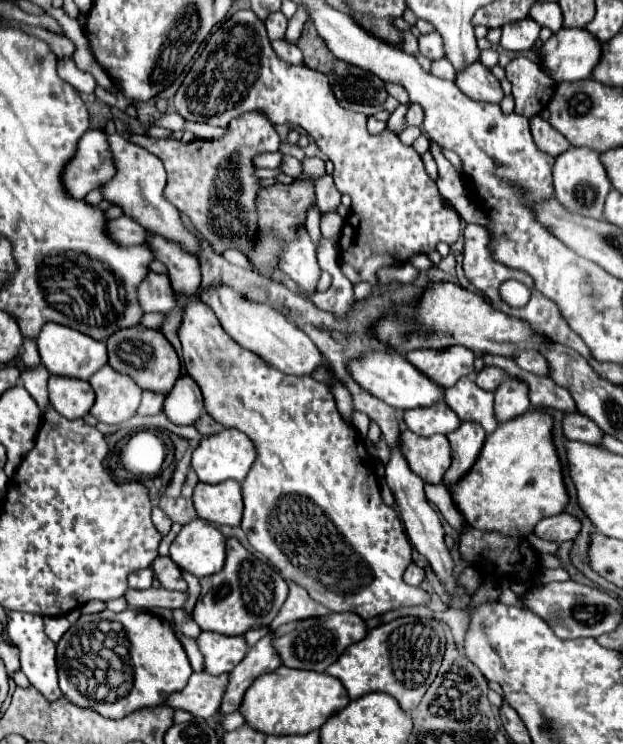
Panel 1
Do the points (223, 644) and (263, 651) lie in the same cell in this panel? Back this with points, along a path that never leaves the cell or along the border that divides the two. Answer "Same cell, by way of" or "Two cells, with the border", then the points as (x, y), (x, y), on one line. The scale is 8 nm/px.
Two cells, with the border (228, 674), (230, 672), (233, 672), (233, 669), (239, 663), (241, 663), (241, 661), (243, 661), (245, 655), (247, 655), (248, 650), (250, 648)

